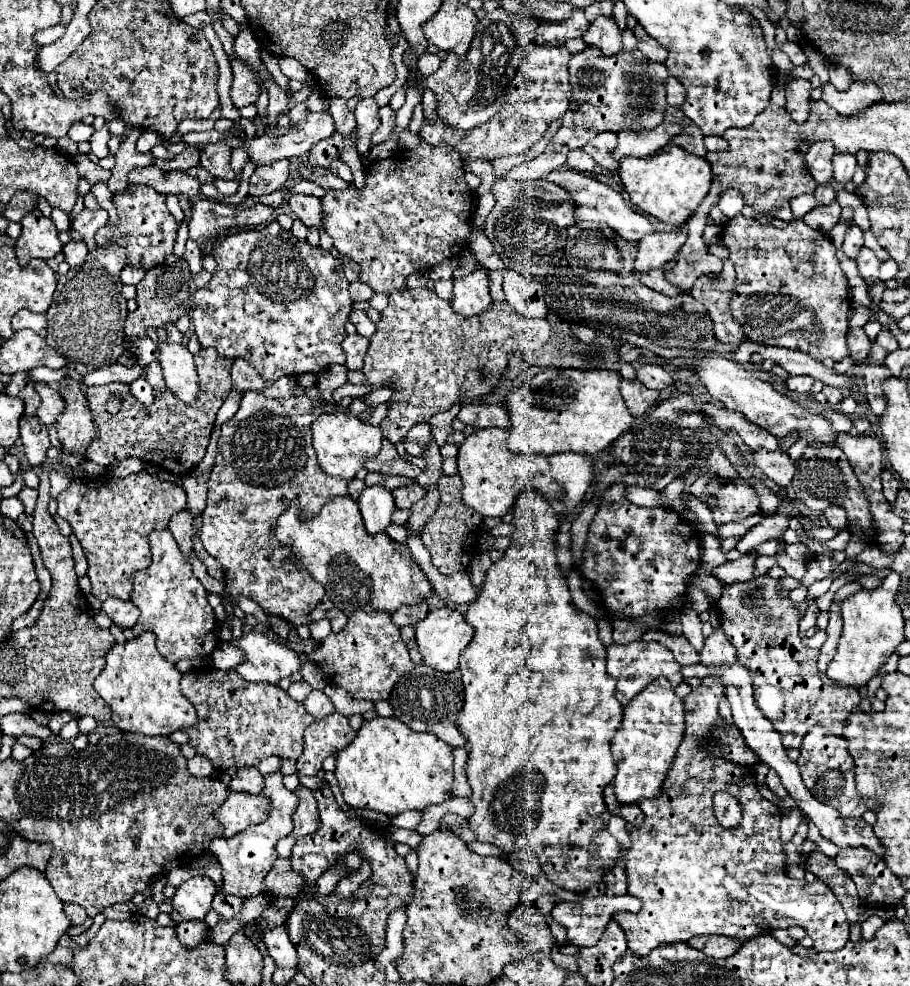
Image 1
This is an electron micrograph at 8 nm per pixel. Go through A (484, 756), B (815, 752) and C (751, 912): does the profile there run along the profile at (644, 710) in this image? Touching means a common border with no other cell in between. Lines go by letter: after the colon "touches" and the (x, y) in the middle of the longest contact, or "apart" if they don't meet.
A: touches (611, 743)
B: apart
C: touches (675, 755)

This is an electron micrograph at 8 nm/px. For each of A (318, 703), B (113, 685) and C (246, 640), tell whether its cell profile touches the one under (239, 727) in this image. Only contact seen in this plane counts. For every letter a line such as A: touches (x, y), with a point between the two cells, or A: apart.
A: touches (308, 711)
B: touches (190, 703)
C: touches (254, 681)

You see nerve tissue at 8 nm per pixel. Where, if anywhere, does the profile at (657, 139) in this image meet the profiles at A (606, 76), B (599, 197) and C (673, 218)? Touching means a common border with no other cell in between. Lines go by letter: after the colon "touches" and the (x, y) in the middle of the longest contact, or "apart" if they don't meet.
A: touches (640, 129)
B: apart
C: touches (643, 157)

